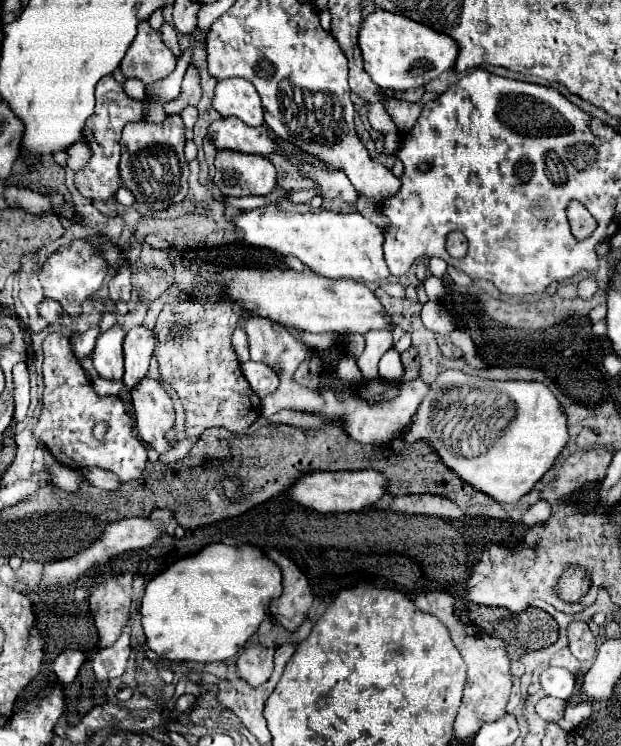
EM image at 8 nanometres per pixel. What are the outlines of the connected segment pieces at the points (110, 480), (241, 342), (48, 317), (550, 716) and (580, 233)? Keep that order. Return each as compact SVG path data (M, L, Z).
M84 468L82 470L84 478L96 486L96 488L102 488L106 492L116 492L116 488L120 488L120 480L116 474L108 472L108 470L102 470L102 468Z
M236 328L234 336L232 336L232 344L234 344L234 350L236 350L240 362L244 362L244 360L250 358L248 356L248 338L246 338L246 332L242 328Z
M44 298L38 306L38 314L46 320L46 322L58 322L62 318L62 310L60 310L60 304L52 298Z
M544 696L544 698L536 704L536 712L538 712L538 716L544 718L544 720L558 720L558 718L562 716L564 704L566 704L566 702L560 702L558 698Z
M574 200L567 208L567 218L570 223L572 234L578 239L583 240L590 236L591 231L596 228L596 220L588 212L586 207Z

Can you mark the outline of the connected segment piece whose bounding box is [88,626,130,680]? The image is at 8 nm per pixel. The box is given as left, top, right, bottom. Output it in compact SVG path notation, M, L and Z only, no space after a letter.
M124 626L120 638L112 646L100 648L98 654L88 656L98 680L114 680L126 672L130 656L128 648L130 648L130 626Z

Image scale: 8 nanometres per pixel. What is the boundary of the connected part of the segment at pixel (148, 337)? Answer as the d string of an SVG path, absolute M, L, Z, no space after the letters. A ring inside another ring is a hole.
M136 326L126 334L126 340L124 340L124 360L126 360L124 384L126 388L136 386L136 382L140 382L146 376L154 346L156 346L154 332L144 326Z

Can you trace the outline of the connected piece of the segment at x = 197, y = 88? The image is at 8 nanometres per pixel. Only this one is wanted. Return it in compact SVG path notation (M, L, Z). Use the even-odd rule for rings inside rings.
M189 65L182 81L180 96L171 102L163 104L164 111L168 116L179 114L189 105L197 106L201 95L202 90L198 70L195 66Z

